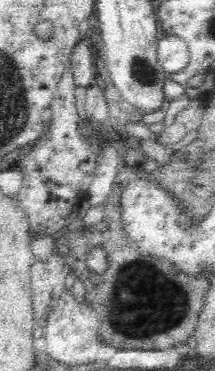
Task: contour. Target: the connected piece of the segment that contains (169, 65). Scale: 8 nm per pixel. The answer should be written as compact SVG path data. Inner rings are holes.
M164 34L157 42L156 58L167 75L181 73L191 65L191 50L178 35Z

